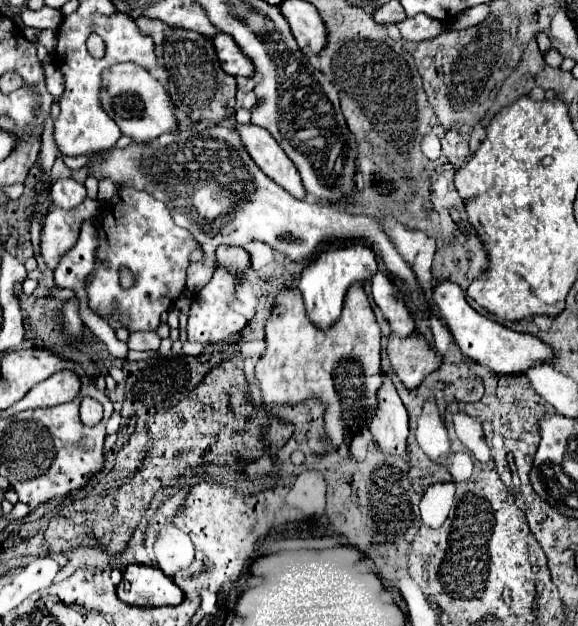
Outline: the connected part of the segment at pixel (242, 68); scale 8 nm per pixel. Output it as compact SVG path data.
M216 33L212 37L212 43L216 47L216 55L220 59L220 65L222 69L236 77L236 75L244 75L244 77L250 77L252 75L252 63L248 63L248 59L244 59L244 53L236 47L234 39L224 35L224 33Z

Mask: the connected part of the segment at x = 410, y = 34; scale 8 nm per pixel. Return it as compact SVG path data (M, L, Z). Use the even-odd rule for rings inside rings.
M414 15L398 23L398 29L406 41L424 41L424 39L434 39L440 35L446 27L438 19L432 19L428 15Z

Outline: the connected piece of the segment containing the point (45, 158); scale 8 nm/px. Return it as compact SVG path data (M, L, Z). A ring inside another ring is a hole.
M52 119L46 121L46 127L44 127L44 133L42 133L42 149L40 149L40 157L38 157L38 165L44 173L48 173L56 161L56 143L54 143L54 137L52 137L52 129L54 129L54 123Z

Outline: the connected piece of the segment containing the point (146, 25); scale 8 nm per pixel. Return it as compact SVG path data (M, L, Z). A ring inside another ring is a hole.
M136 19L136 25L138 25L146 35L150 35L158 47L164 45L166 33L168 33L168 29L164 27L164 23L160 23L160 21L156 21L156 19Z

